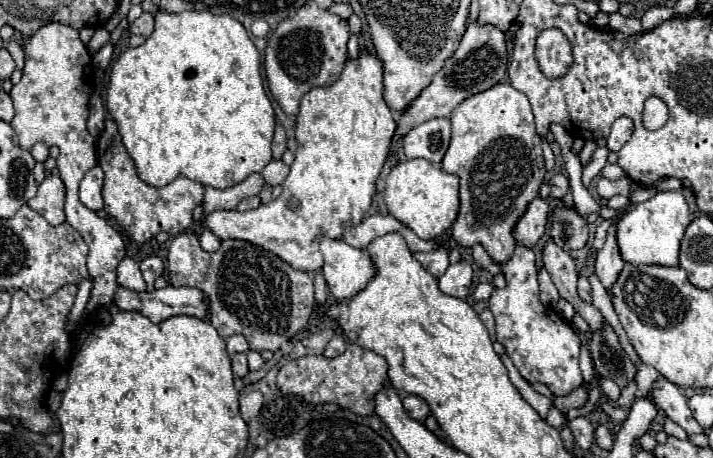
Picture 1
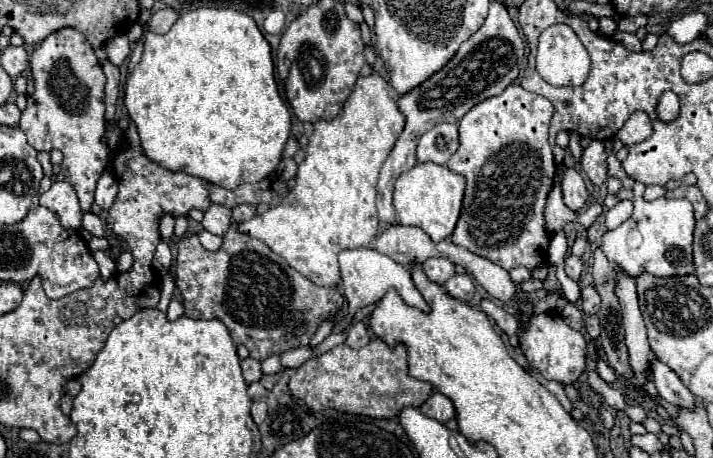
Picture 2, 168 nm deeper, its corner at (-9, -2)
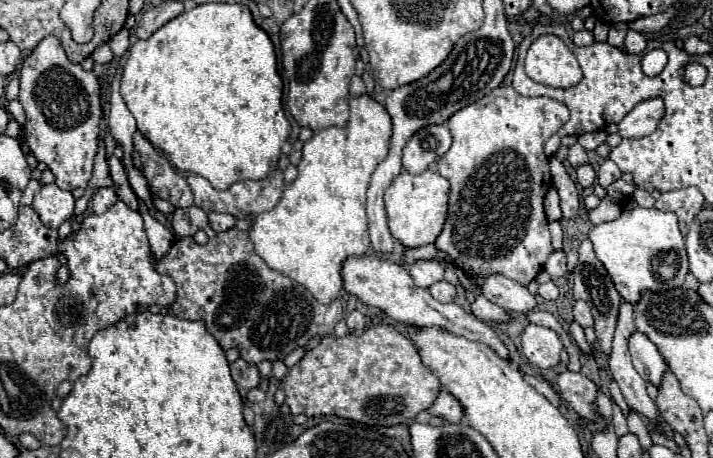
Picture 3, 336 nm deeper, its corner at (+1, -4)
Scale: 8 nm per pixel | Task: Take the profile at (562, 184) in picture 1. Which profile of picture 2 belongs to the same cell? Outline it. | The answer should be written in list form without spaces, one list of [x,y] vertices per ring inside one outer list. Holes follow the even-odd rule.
[[[565,168],[561,188],[563,188],[563,200],[571,210],[579,212],[587,204],[589,192],[585,188],[585,180],[575,168]]]

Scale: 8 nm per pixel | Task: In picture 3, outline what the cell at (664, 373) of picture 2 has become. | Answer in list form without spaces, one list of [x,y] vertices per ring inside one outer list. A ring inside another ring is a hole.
[[[635,332],[629,340],[629,352],[633,358],[633,366],[641,374],[641,378],[659,388],[667,364],[663,362],[663,356],[655,348],[655,344],[645,334]]]

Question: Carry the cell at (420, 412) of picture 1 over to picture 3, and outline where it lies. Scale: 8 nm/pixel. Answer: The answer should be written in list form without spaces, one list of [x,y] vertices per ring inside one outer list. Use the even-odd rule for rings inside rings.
[[[439,392],[439,396],[437,396],[437,400],[427,408],[427,414],[429,416],[439,416],[439,418],[443,418],[445,422],[461,422],[461,418],[463,418],[463,408],[461,408],[461,404],[449,394],[449,392]]]

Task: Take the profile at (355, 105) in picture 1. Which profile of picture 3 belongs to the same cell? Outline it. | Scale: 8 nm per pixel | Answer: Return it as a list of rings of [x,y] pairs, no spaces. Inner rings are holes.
[[[369,94],[351,96],[351,98],[349,98],[349,106],[351,106],[351,116],[349,116],[349,122],[347,122],[345,126],[331,126],[331,128],[319,130],[319,132],[313,134],[311,140],[307,140],[307,142],[303,144],[303,150],[301,150],[301,152],[303,152],[303,158],[301,158],[301,162],[299,162],[299,166],[297,166],[297,172],[299,172],[297,178],[285,188],[281,200],[277,202],[277,206],[275,206],[273,210],[255,216],[255,222],[253,222],[251,230],[249,230],[249,240],[253,242],[255,252],[269,264],[269,268],[273,268],[273,270],[277,270],[277,272],[281,272],[281,274],[293,278],[295,282],[299,282],[299,284],[301,284],[303,288],[307,288],[321,304],[329,304],[331,300],[335,300],[337,294],[339,294],[341,288],[343,288],[343,280],[341,280],[341,274],[339,274],[341,262],[343,262],[347,256],[351,256],[351,254],[365,254],[365,252],[369,250],[369,232],[367,232],[367,214],[365,214],[365,192],[367,192],[367,188],[369,188],[369,178],[371,178],[375,166],[387,156],[389,140],[391,140],[391,116],[389,116],[389,112],[387,112],[377,100],[373,100]]]

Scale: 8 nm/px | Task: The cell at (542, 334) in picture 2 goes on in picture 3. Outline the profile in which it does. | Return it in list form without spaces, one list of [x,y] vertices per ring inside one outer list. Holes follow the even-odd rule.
[[[529,324],[521,336],[523,354],[533,366],[553,368],[559,364],[559,352],[563,350],[563,342],[559,334],[551,328],[543,328],[537,324]]]

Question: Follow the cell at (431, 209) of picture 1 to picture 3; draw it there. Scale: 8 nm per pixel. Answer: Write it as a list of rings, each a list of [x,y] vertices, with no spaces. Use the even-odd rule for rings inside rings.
[[[425,170],[421,174],[401,172],[391,186],[385,190],[385,210],[389,220],[389,230],[403,246],[415,248],[425,246],[437,240],[447,218],[447,200],[449,200],[449,180],[439,176],[435,170]]]

